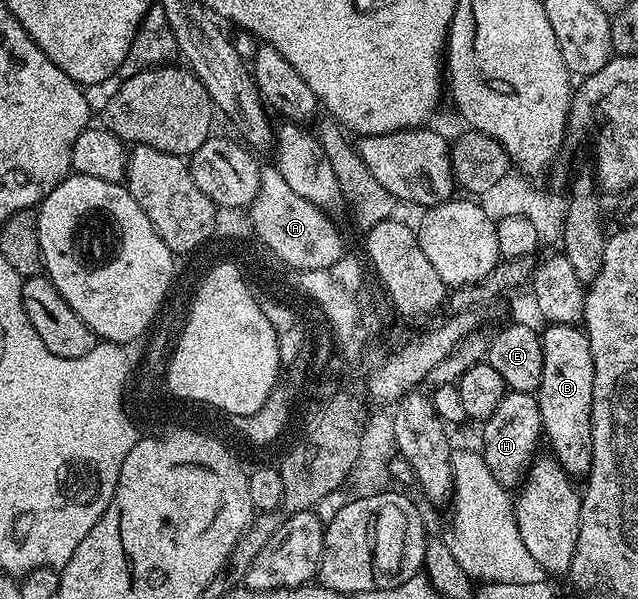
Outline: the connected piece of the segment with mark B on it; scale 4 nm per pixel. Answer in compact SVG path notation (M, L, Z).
M551 323L545 329L540 335L544 365L536 392L544 439L550 442L554 458L571 476L585 477L590 474L592 461L592 349L581 326Z

